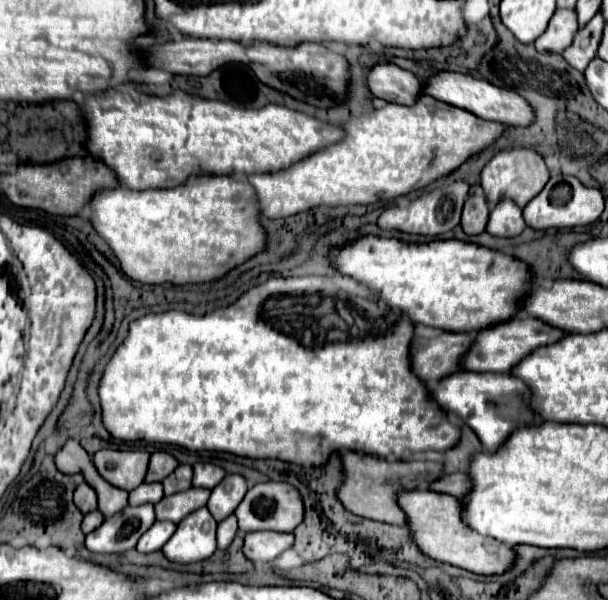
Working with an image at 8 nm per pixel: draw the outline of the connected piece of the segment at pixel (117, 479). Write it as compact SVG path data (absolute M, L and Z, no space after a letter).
M100 449L94 455L94 465L108 483L112 483L118 489L132 491L146 477L148 459L150 459L150 453L146 451Z

